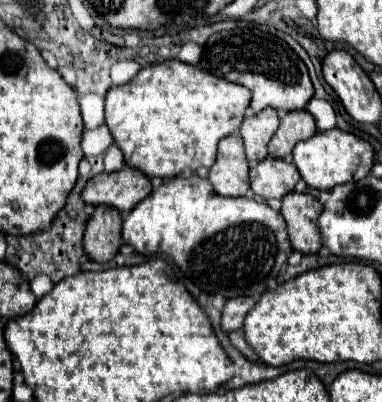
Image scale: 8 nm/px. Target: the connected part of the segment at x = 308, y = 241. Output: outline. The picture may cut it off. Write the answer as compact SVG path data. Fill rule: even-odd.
M291 192L283 198L281 214L285 216L289 240L295 250L303 254L317 254L321 250L323 236L317 226L321 212L323 204L311 194Z

